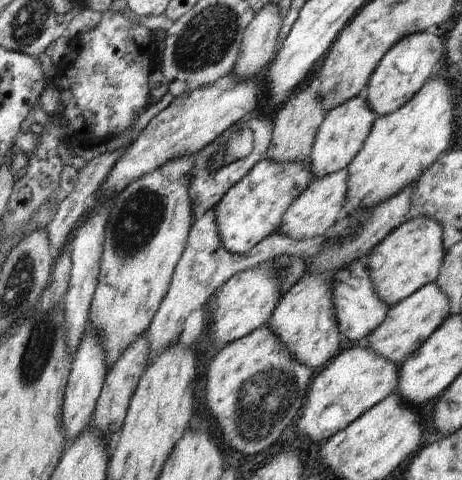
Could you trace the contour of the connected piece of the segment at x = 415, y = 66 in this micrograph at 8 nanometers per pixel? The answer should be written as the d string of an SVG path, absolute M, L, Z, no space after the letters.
M434 30L418 32L403 37L397 44L394 44L372 74L368 88L367 102L376 114L387 116L402 108L414 94L420 91L426 80L441 56L445 53L444 37L439 36Z

